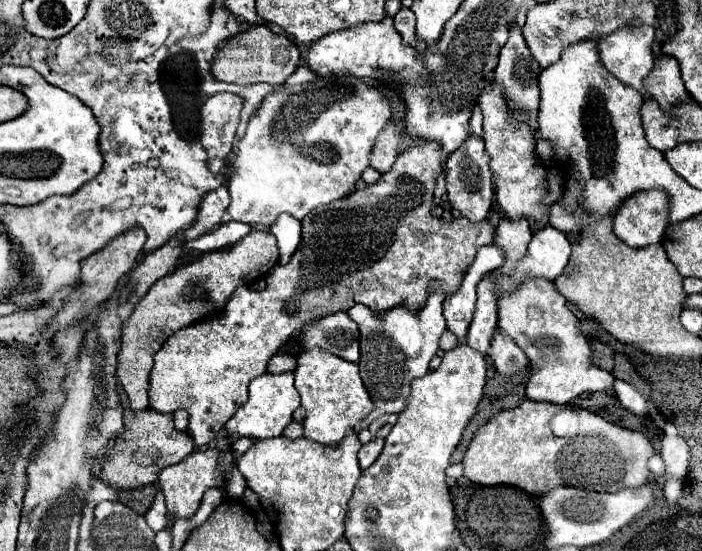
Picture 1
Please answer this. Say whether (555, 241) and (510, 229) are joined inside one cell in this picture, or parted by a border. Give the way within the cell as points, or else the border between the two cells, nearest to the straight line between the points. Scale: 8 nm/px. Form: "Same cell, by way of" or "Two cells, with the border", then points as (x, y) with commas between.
Two cells, with the border (516, 272), (517, 265), (526, 257), (526, 254), (528, 253), (528, 246), (532, 241), (533, 232)

